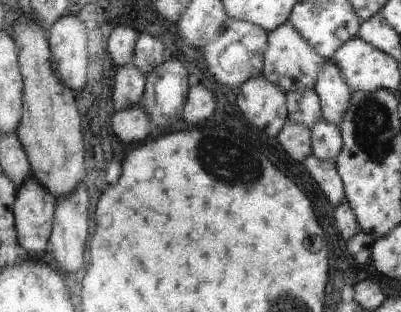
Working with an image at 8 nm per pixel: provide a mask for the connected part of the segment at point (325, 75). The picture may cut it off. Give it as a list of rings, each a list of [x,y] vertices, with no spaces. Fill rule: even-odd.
[[[331,58],[325,59],[325,65],[318,73],[313,89],[318,95],[323,119],[340,128],[352,98],[352,90]]]

